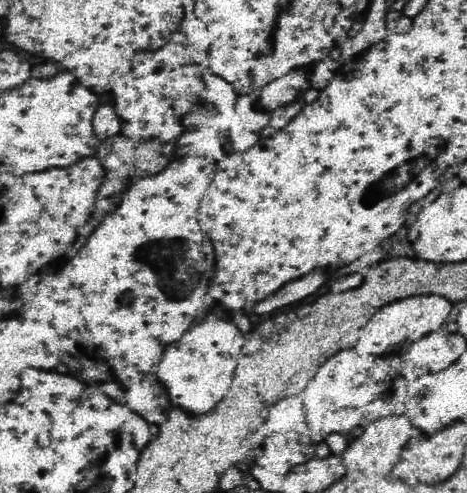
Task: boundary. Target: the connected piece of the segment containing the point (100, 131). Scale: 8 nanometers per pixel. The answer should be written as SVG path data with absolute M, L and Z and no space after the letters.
M101 105L93 117L93 129L95 135L99 139L107 139L107 137L115 137L121 129L121 121L117 117L117 113L109 107L109 105Z

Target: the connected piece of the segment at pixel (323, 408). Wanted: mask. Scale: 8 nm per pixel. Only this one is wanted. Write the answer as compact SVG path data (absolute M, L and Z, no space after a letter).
M343 349L329 357L313 381L301 393L303 405L307 409L309 419L333 419L333 433L347 433L355 427L365 427L379 417L387 417L399 413L395 407L395 381L397 369L389 365L389 361L377 361L373 357L361 357L355 349Z

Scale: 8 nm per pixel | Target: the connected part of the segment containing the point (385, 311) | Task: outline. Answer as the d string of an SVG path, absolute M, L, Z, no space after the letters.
M415 295L407 299L399 299L395 303L385 305L379 309L367 325L361 329L359 335L359 349L371 355L385 355L385 353L395 353L407 349L413 341L425 337L427 333L437 331L449 317L451 313L451 301L447 301L441 295Z

